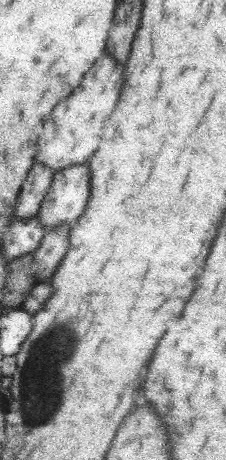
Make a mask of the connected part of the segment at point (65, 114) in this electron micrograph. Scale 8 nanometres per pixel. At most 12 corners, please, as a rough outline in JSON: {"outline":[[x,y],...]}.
{"outline":[[105,52],[43,122],[35,160],[89,162],[123,66]]}

